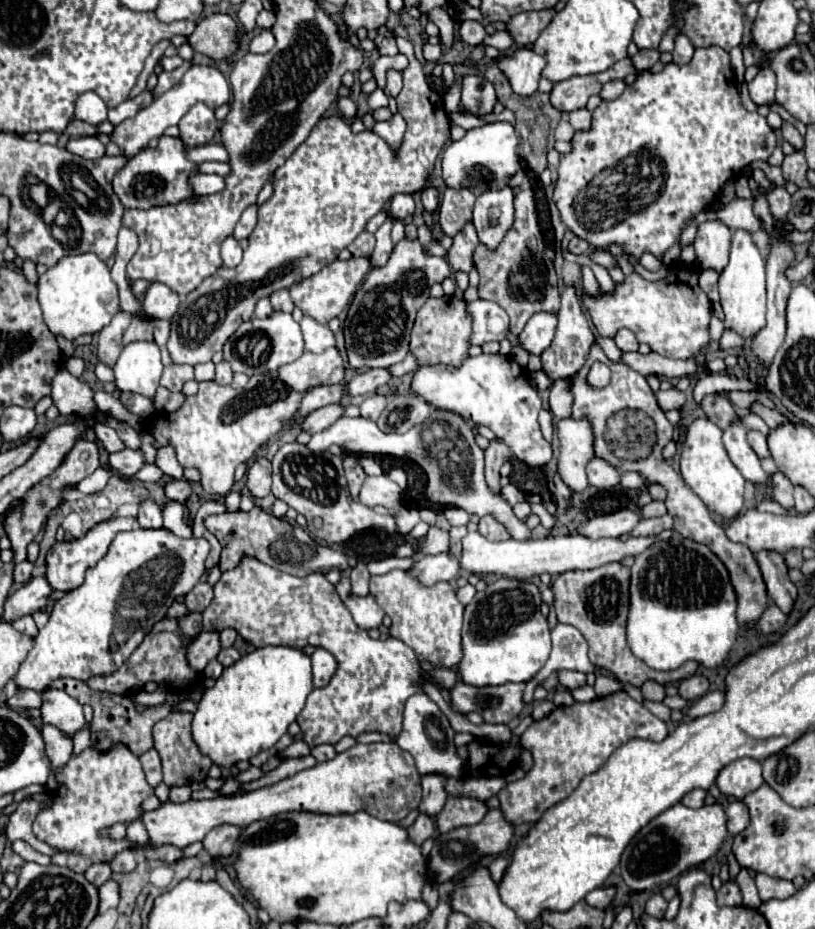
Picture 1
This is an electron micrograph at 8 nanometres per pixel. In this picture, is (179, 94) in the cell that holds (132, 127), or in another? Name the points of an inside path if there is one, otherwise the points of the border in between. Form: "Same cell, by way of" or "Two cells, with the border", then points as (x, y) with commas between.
Same cell, by way of (167, 116)

